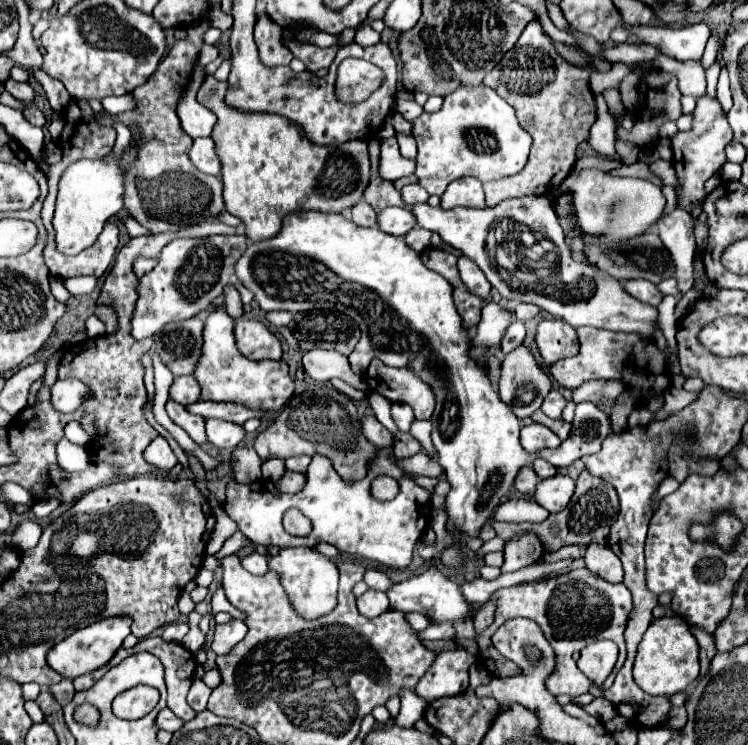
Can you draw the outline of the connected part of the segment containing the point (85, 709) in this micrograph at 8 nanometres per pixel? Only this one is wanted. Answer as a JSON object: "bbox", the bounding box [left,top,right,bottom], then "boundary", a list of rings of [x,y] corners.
{"bbox":[74,704,100,726],"boundary":[[[82,704],[78,712],[74,712],[74,720],[86,726],[96,726],[100,722],[100,712],[90,704]]]}

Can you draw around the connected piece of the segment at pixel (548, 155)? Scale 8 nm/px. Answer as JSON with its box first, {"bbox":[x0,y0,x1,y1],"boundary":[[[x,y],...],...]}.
{"bbox":[484,20,596,206],"boundary":[[[532,20],[524,28],[514,48],[502,56],[490,74],[486,74],[484,84],[494,88],[494,92],[516,110],[520,126],[534,140],[528,164],[522,172],[484,184],[486,206],[496,206],[502,200],[528,194],[552,198],[560,194],[560,184],[570,176],[576,164],[576,148],[586,140],[590,126],[596,122],[590,74],[588,68],[580,68],[556,52],[552,38],[544,32],[538,20]]]}

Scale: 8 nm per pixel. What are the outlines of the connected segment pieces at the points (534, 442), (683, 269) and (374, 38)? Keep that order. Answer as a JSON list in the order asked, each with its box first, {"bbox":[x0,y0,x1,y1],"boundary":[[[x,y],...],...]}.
[{"bbox":[520,424,560,452],"boundary":[[[542,424],[522,426],[520,442],[526,452],[540,452],[544,448],[558,448],[560,446],[560,438]]]},{"bbox":[658,210,696,294],"boundary":[[[674,210],[672,214],[660,218],[658,230],[660,240],[664,242],[664,246],[672,256],[672,262],[676,264],[674,278],[678,280],[678,290],[680,294],[686,294],[694,284],[694,258],[696,258],[692,216],[684,210]]]},{"bbox":[354,26,380,46],"boundary":[[[362,26],[358,32],[356,32],[356,38],[354,38],[356,44],[360,46],[374,46],[380,42],[380,34],[376,30],[372,30],[370,26]]]}]

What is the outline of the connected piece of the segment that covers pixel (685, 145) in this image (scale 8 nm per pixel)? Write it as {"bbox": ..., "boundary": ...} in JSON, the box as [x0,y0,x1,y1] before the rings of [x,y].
{"bbox":[672,96,732,212],"boundary":[[[706,96],[698,98],[698,106],[694,110],[694,126],[688,132],[678,132],[672,138],[672,148],[674,148],[674,158],[672,166],[676,170],[676,196],[678,196],[678,208],[688,208],[692,212],[694,206],[700,206],[706,198],[704,184],[706,180],[726,162],[724,148],[732,140],[732,128],[726,120],[726,114],[722,112],[718,100],[710,100]]]}

